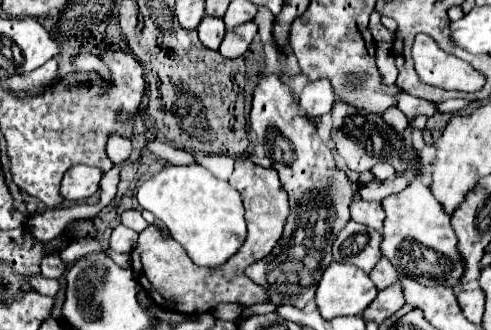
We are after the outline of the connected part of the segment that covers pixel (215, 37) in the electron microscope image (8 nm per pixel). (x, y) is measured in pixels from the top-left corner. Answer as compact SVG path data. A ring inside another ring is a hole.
M203 16L201 24L199 24L199 40L211 48L211 50L217 50L221 40L223 40L223 34L225 34L225 24L221 18L215 18L215 16Z

